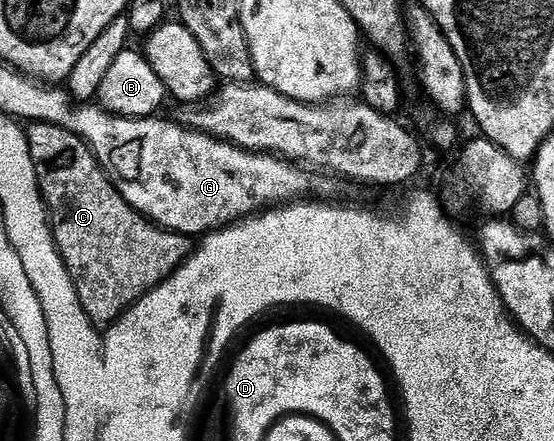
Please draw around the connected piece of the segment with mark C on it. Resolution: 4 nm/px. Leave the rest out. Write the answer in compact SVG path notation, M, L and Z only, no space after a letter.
M46 123L26 125L25 131L35 174L39 178L39 191L43 194L43 203L49 217L51 235L55 238L55 247L59 249L59 256L67 273L71 275L87 317L96 326L110 326L123 315L123 300L137 301L155 289L151 284L151 244L155 244L159 252L163 252L163 248L167 248L167 252L175 252L175 260L183 260L183 248L193 248L193 244L188 237L160 228L142 216L136 208L129 206L83 137L74 135L62 123Z

